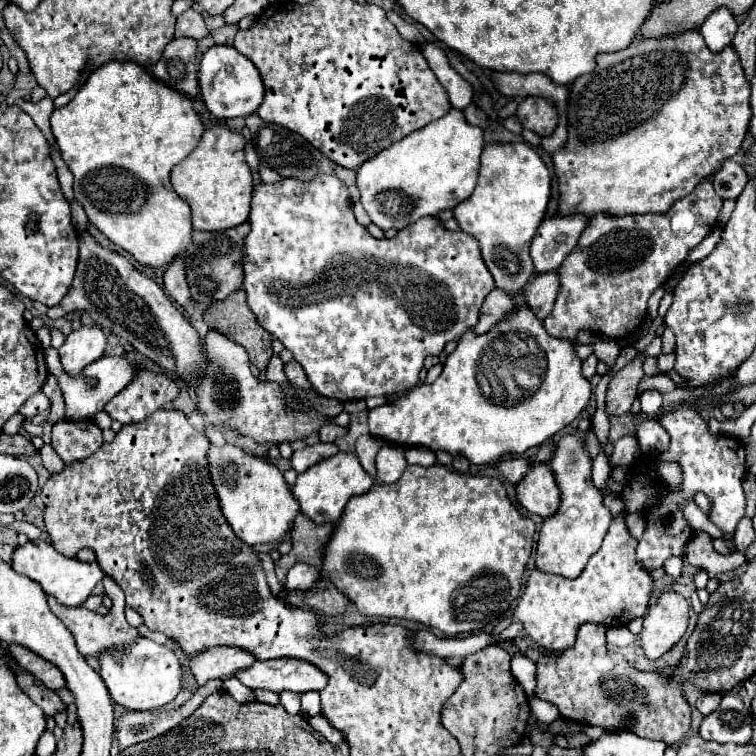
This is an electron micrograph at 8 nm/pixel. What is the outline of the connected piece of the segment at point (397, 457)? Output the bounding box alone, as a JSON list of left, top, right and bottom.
[376,443,408,483]

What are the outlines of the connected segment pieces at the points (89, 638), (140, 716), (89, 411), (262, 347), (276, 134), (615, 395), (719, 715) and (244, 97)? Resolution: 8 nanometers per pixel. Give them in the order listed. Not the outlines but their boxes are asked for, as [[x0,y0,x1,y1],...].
[[48,576,142,659],[118,679,222,749],[44,347,136,421],[206,289,272,371],[246,115,360,201],[606,351,646,415],[700,693,752,745],[198,45,264,121]]

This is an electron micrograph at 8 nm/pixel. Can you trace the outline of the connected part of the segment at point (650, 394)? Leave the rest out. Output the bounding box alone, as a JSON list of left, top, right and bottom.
[640,391,662,413]

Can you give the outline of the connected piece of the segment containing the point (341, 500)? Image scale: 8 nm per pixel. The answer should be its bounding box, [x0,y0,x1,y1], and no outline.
[292,453,372,525]

